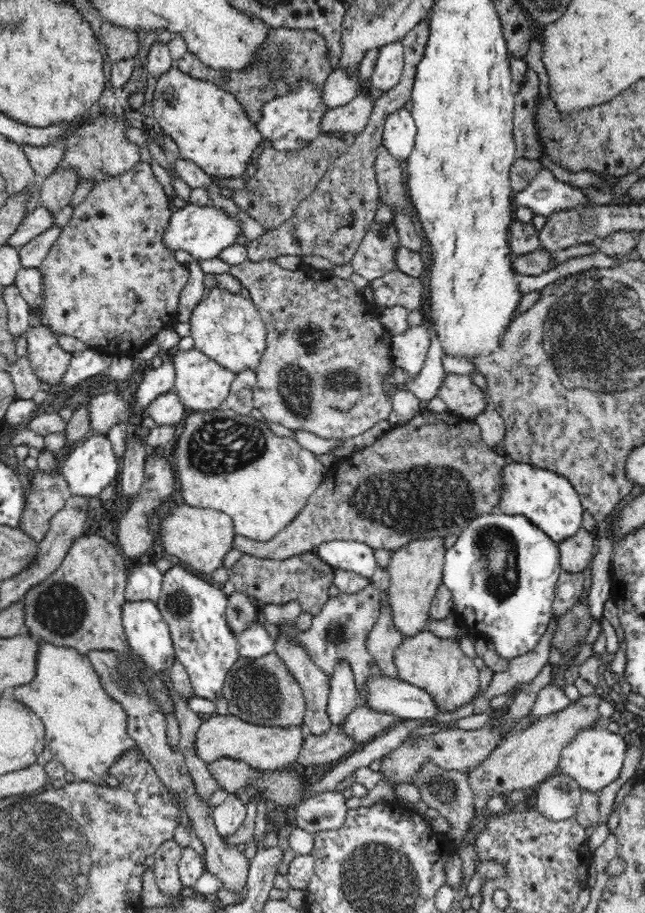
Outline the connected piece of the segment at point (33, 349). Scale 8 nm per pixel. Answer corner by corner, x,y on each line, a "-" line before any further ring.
33,325
26,333
26,357
34,374
44,388
55,388
63,382
71,363
71,353
58,346
56,335
44,325

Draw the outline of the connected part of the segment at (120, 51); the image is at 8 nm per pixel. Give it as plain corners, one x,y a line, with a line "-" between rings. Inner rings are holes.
102,19
100,28
106,54
111,62
132,59
138,53
138,32

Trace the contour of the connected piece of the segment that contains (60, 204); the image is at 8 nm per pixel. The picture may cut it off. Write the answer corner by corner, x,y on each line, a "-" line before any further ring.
56,169
40,181
41,204
52,215
58,214
70,204
78,184
78,173
74,169

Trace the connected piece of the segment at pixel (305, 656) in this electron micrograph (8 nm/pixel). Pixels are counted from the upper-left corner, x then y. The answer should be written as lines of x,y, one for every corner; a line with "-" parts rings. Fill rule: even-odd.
278,622
276,625
276,638
274,638
273,651
284,661
288,670
295,676
298,684
304,691
306,699
306,712
303,718
303,728
311,735
320,735
331,728
330,717
327,713
327,702
329,698
329,676
311,659
309,652
299,642
297,636
303,631
297,627
295,622

